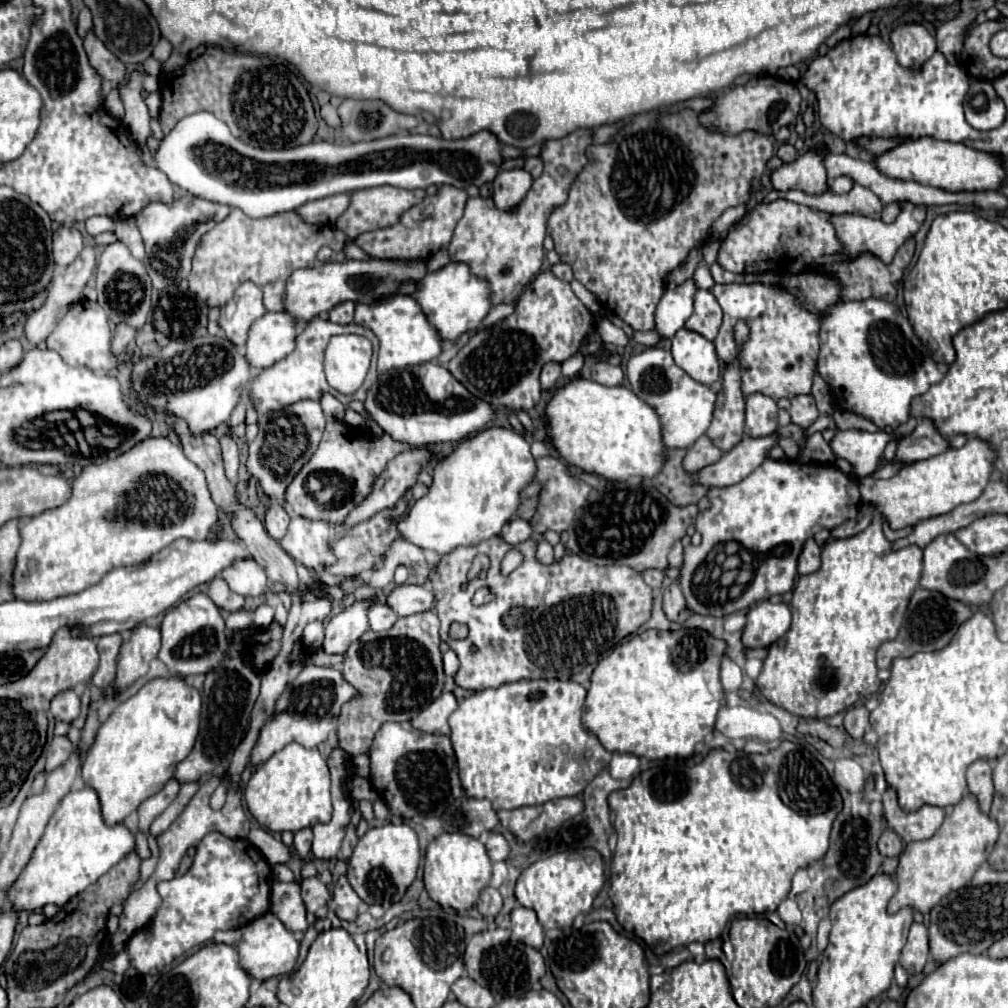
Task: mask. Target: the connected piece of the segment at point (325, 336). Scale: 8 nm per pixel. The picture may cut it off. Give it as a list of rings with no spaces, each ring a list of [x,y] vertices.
[[[314,318],[310,322],[303,323],[300,327],[298,336],[295,340],[294,352],[290,352],[286,358],[278,360],[274,366],[270,368],[264,368],[258,372],[258,376],[252,380],[250,388],[248,388],[248,396],[256,408],[258,414],[266,414],[266,412],[274,412],[274,410],[282,410],[298,400],[304,400],[304,398],[312,398],[312,400],[320,400],[320,396],[324,392],[332,392],[332,396],[336,396],[342,404],[348,404],[352,400],[364,400],[366,398],[366,390],[370,386],[370,380],[376,378],[376,360],[372,360],[372,366],[370,366],[370,376],[368,380],[364,382],[364,386],[350,394],[350,396],[344,396],[340,392],[336,392],[334,388],[330,388],[324,372],[324,354],[329,343],[330,338],[336,334],[358,334],[358,336],[366,336],[372,346],[374,346],[374,354],[378,354],[378,338],[374,336],[372,330],[364,328],[364,326],[358,326],[358,324],[346,324],[346,326],[340,326],[340,324],[332,324],[330,320],[324,320],[324,318]]]

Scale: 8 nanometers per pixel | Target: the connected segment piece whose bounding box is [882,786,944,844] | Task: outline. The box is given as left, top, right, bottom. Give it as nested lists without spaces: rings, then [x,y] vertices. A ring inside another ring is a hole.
[[[892,786],[886,788],[882,794],[884,804],[884,820],[886,824],[908,844],[916,840],[926,840],[934,836],[944,820],[944,810],[938,806],[922,806],[918,812],[906,814],[898,806],[896,790]]]

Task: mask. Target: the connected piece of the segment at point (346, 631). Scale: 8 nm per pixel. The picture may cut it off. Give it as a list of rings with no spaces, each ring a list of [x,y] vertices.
[[[372,600],[354,602],[344,612],[340,612],[338,616],[326,622],[324,640],[322,640],[322,650],[326,654],[344,654],[348,646],[368,630],[366,612],[370,604]]]

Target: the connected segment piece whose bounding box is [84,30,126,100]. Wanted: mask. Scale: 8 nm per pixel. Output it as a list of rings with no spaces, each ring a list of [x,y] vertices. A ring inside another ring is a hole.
[[[92,30],[84,38],[84,48],[88,54],[90,66],[102,78],[102,100],[104,100],[112,88],[120,86],[126,80],[126,66],[94,36]]]

